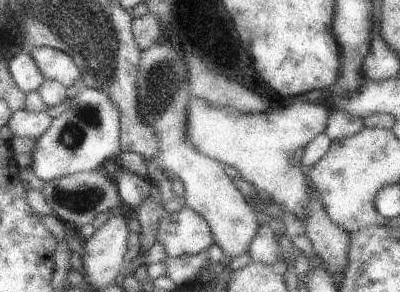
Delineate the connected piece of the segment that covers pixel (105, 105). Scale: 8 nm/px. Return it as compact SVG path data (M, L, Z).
M87 85L83 87L77 96L70 102L67 108L60 116L54 118L51 127L41 137L37 138L36 150L33 154L32 169L37 178L47 182L68 175L81 173L84 171L93 171L103 169L105 162L111 158L118 159L121 151L121 112L113 104L113 100Z

